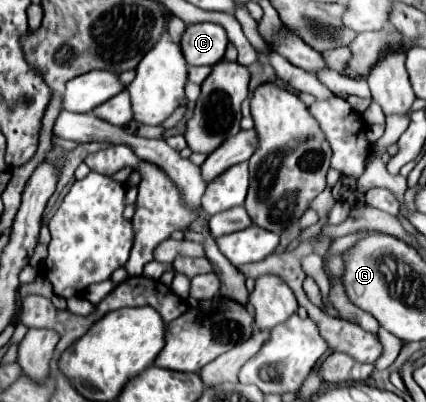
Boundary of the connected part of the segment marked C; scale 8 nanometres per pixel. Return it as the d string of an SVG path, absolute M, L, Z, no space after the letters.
M192 23L180 37L180 49L188 65L216 65L226 51L228 37L222 25Z

